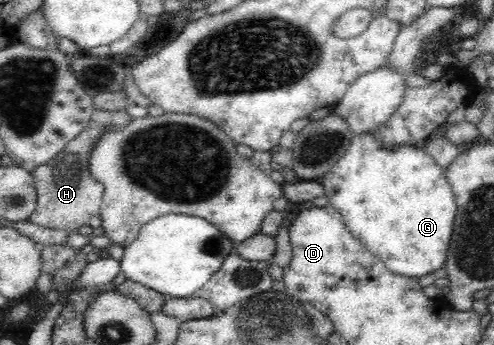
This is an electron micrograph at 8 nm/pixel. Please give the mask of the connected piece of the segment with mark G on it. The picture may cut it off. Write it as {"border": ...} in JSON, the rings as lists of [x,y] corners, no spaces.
{"border":[[[373,131],[356,133],[348,151],[332,165],[328,173],[324,173],[320,183],[324,188],[324,195],[328,197],[329,205],[338,210],[351,234],[360,239],[370,253],[380,258],[390,271],[419,278],[444,267],[456,202],[450,184],[444,176],[444,169],[423,147],[400,145],[388,149]]]}

